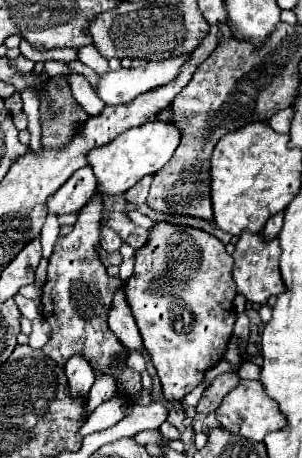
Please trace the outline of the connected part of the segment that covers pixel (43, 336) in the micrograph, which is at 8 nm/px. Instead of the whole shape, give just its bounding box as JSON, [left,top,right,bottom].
[29,317,51,349]

